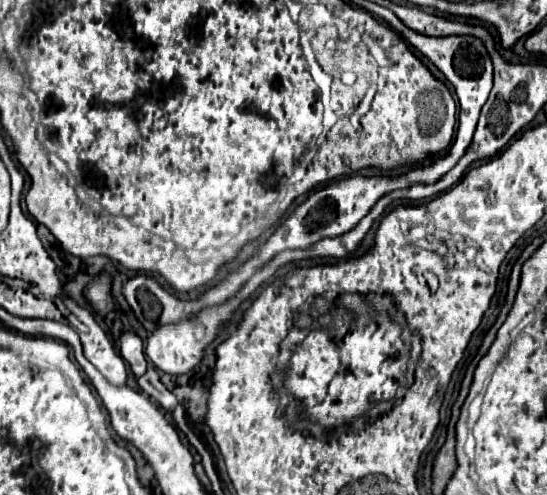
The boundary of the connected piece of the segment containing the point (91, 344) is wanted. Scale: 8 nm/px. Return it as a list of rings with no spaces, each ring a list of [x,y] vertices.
[[[80,308],[80,332],[84,332],[84,356],[116,386],[126,384],[126,364],[122,356],[116,352],[114,344],[106,336],[106,332],[98,326],[92,312]]]

